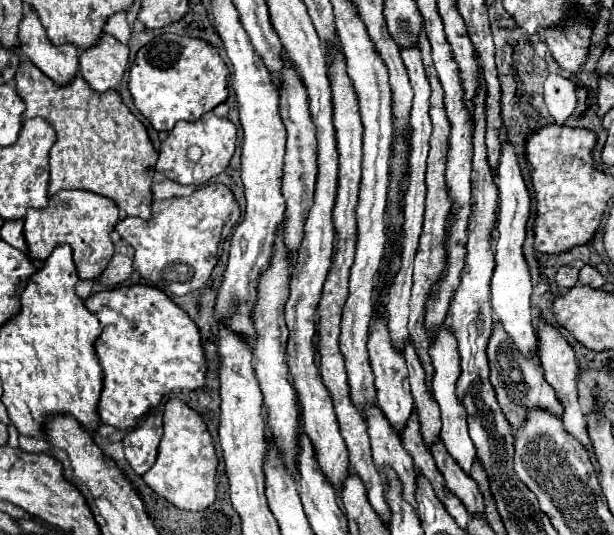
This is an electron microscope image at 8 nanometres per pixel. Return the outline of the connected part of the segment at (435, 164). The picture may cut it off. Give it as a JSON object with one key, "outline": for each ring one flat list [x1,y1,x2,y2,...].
{"outline":[[420,30,420,52,422,52,422,60,424,60,424,68,426,68,426,76,430,80,430,88,432,88,432,96,430,96,430,118,432,118,432,138,430,138,430,156,428,156,428,170,426,170,426,186,428,186,428,194,426,194,426,212,424,212,424,228,422,228,422,236,420,236,420,246,418,246,418,254,416,254,416,262,414,262,414,286,412,286,412,298,410,298,410,322,408,322,408,332,410,338,416,346,416,352,420,356,420,362,426,370,426,378,428,378,428,386,432,382,432,362,428,356,428,346,430,346,430,338,426,334,424,328,424,316,426,316,426,302,430,298,430,290,434,286,434,282,438,280,442,268,444,268,444,222,450,214,450,202,448,202,448,186,444,186,444,154,448,154,448,116,444,114,444,90,440,86,440,80,436,78,436,68,432,66,432,56,430,56,430,42,424,34,424,30]]}

